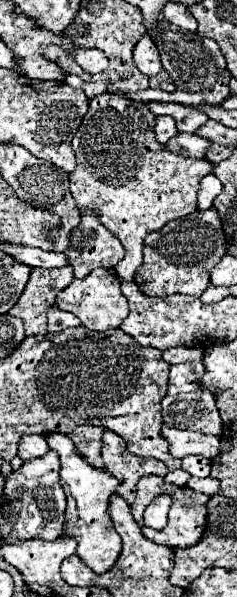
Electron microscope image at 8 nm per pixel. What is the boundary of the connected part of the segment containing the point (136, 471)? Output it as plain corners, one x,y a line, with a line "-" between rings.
106,429
102,435
102,459
104,459
104,469
108,469
120,481
118,493
128,503
136,499
136,483
144,473
160,475
160,477
168,473
162,461
150,457
138,457
130,453
126,441
110,429

